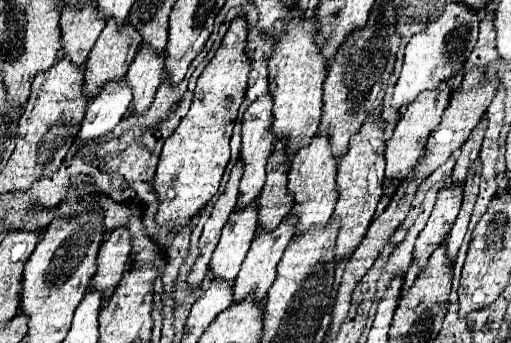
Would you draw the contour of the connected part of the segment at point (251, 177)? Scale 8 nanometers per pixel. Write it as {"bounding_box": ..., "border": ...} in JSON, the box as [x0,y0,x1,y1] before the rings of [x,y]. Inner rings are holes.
{"bounding_box":[238,94,272,208],"border":[[[266,94],[262,98],[258,98],[256,102],[252,102],[244,116],[242,116],[242,146],[240,146],[240,160],[244,164],[244,172],[240,178],[240,196],[238,196],[238,206],[246,208],[250,206],[256,196],[262,190],[264,178],[266,178],[266,160],[270,156],[272,150],[272,134],[268,132],[268,120],[272,120],[272,98]]]}

